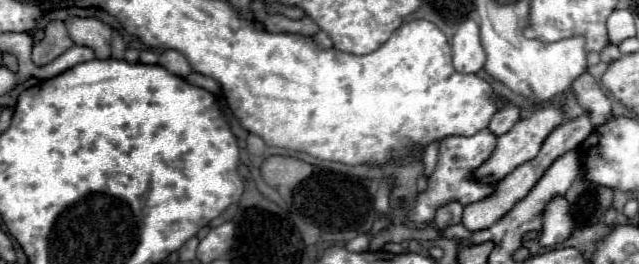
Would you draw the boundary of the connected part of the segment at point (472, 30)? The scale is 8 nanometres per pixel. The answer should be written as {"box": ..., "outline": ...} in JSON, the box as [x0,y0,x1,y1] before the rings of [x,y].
{"box":[451,20,485,72],"outline":[[[473,20],[459,24],[459,30],[451,42],[453,48],[453,66],[457,72],[479,72],[485,64],[485,50],[479,40],[479,26]]]}

